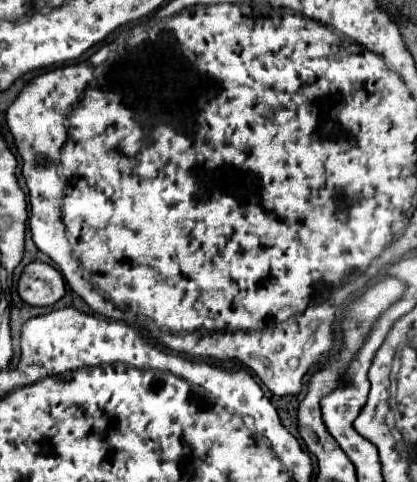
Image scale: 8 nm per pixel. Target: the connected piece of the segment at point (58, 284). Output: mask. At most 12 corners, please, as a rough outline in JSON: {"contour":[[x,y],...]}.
{"contour":[[45,263],[25,267],[19,297],[35,307],[57,303],[65,283]]}

